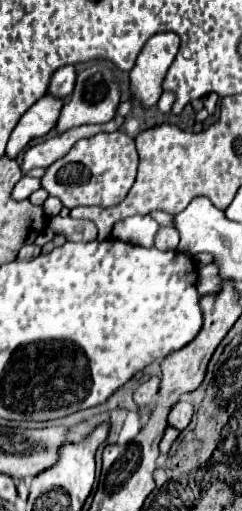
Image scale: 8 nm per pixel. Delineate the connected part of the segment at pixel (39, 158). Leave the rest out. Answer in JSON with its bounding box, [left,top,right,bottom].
[22,116,124,172]

